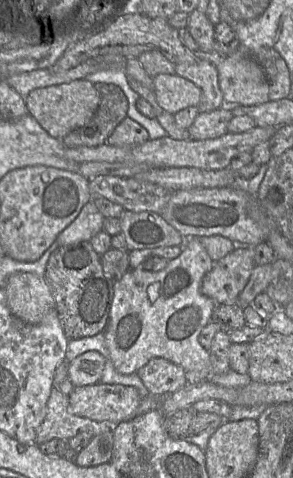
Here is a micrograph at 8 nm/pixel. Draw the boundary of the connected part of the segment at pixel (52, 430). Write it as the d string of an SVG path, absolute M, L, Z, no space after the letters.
M58 388L51 390L47 414L37 431L36 445L55 438L69 440L81 433L88 433L93 437L106 431L113 431L113 426L116 425L102 424L70 413L68 395L63 394Z

